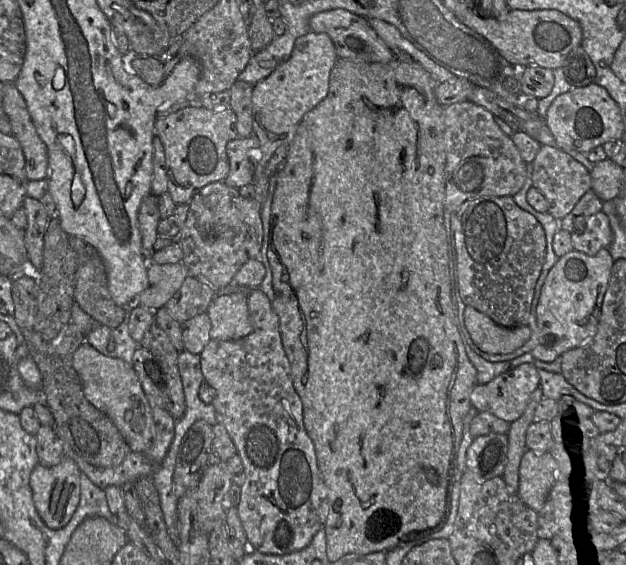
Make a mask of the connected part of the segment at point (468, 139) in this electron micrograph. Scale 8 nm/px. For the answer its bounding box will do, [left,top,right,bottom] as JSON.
[444,101,531,213]

